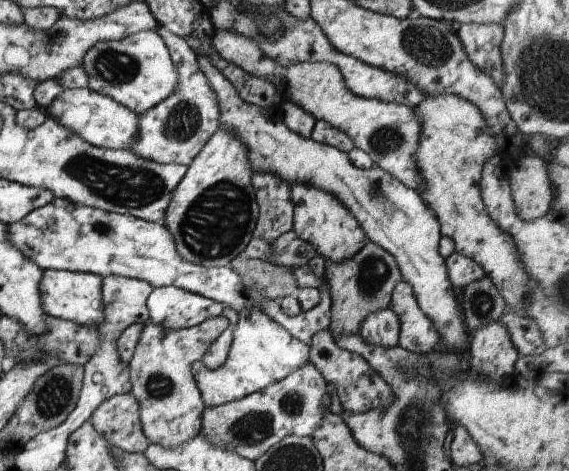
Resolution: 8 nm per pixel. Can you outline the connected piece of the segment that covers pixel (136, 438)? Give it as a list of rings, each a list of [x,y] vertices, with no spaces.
[[[130,392],[101,403],[90,423],[113,447],[143,454],[149,448],[149,439],[142,431],[139,403]]]

